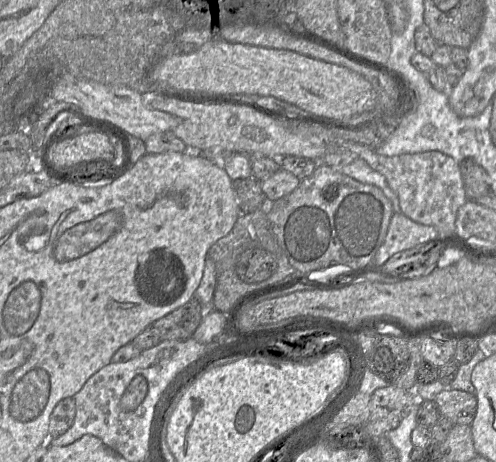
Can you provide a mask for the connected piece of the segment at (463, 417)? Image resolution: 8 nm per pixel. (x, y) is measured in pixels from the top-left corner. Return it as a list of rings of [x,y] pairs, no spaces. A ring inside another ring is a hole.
[[[443,390],[434,399],[440,415],[454,425],[471,425],[476,411],[477,398],[463,390]]]

